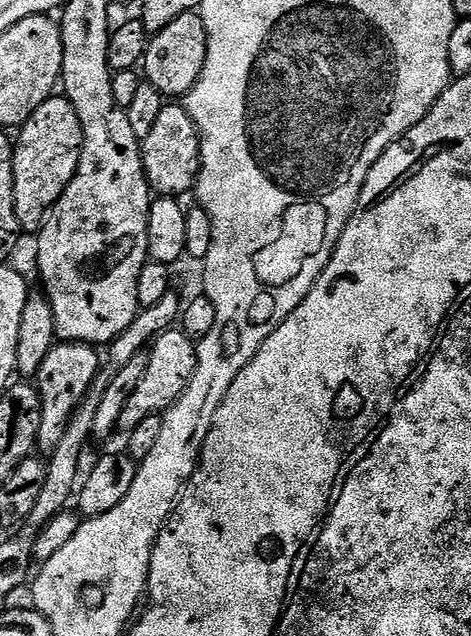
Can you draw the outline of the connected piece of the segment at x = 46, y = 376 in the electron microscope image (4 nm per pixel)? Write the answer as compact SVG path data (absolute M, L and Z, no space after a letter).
M59 342L51 347L45 364L41 364L37 375L37 385L41 396L41 428L37 450L40 455L49 456L61 444L69 420L76 408L83 403L83 397L97 381L99 353L96 347L85 342Z

